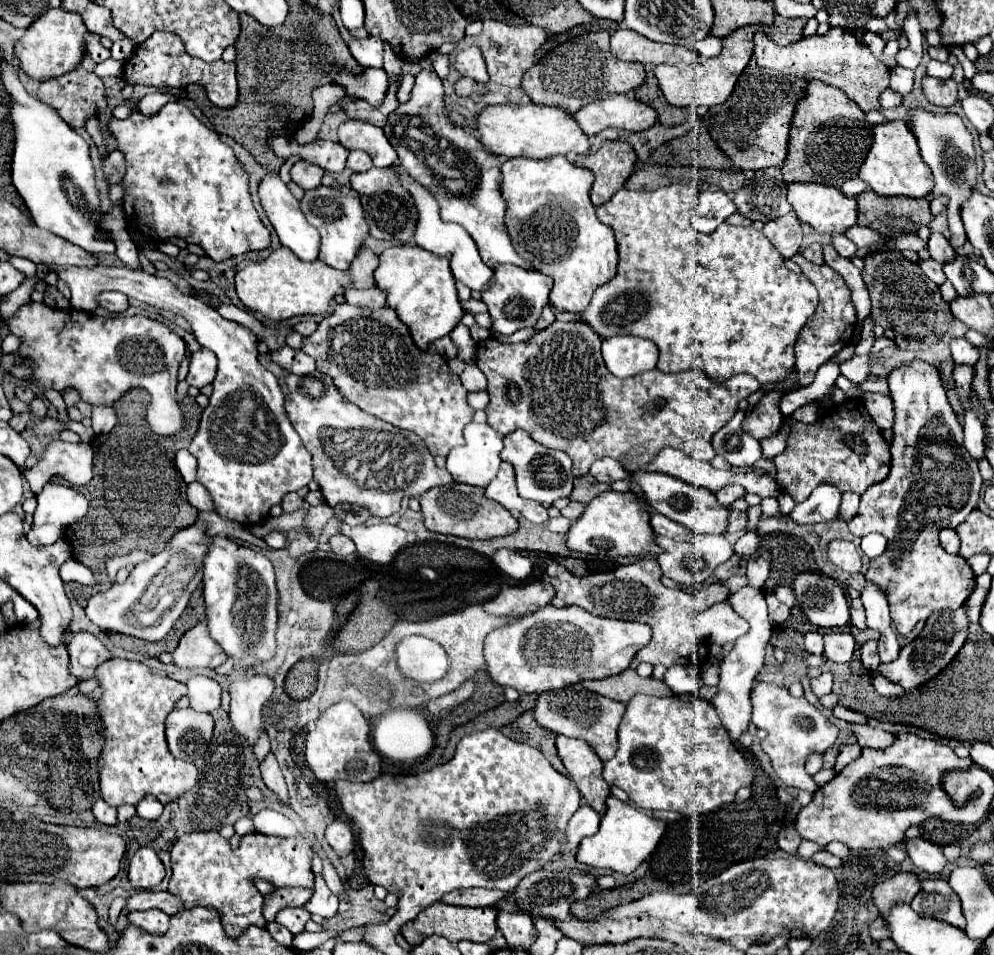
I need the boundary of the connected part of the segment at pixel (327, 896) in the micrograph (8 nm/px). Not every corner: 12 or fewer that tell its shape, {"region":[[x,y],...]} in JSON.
{"region":[[322,876],[314,878],[314,895],[304,905],[310,913],[334,917],[338,895]]}

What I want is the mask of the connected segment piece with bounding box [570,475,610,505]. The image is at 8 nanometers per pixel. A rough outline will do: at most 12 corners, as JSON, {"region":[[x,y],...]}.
{"region":[[576,479],[570,499],[586,505],[610,485],[592,479]]}

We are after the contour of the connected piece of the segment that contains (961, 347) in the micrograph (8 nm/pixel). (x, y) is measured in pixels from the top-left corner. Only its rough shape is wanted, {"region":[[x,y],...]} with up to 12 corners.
{"region":[[964,337],[950,341],[954,365],[974,365],[978,349]]}

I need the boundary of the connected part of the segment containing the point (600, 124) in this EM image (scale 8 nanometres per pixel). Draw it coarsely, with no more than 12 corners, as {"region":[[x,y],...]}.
{"region":[[612,95],[572,115],[586,135],[606,127],[644,131],[656,111],[634,97]]}

